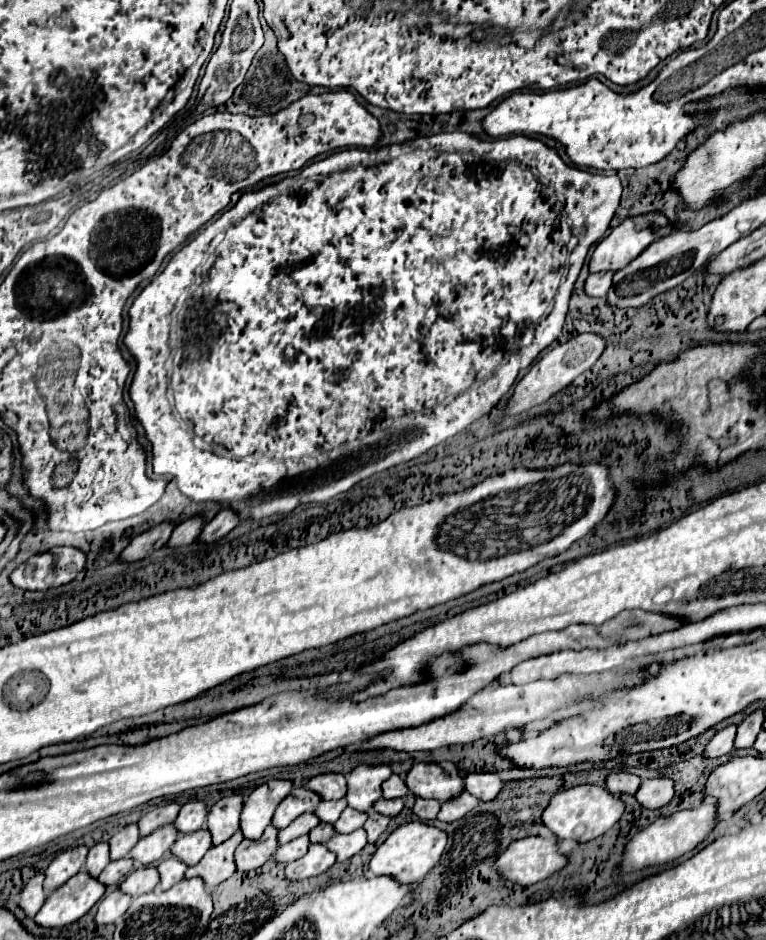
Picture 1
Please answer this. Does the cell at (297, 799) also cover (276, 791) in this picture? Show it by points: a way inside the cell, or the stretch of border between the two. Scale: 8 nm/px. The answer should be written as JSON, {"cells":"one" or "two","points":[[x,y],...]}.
{"cells":"two","points":[[272,824],[273,815],[279,803],[294,788]]}

